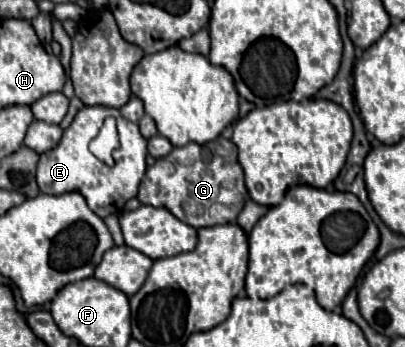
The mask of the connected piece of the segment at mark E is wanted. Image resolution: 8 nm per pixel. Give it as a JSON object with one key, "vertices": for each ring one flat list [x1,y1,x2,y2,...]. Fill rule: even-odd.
{"vertices":[[95,105,95,107,83,107,77,117,73,119,73,123,63,131,61,143,43,153,39,159,39,167,37,167,37,183,41,193,47,195,63,195,63,193,81,193,89,205,89,209,93,213,97,213,99,217,107,217,107,215,119,215,125,207,125,203,129,199,133,199,137,195,139,183,145,175,145,157,147,157,147,141,143,139,143,135,137,131,135,123,129,123,119,109,113,107,103,107,103,105],[107,117,115,117,117,119,117,129,119,129,119,137,121,137,121,147,115,151,115,165,107,167,101,159,97,159,91,151,89,151,89,143,91,139,97,137,103,121]]}

